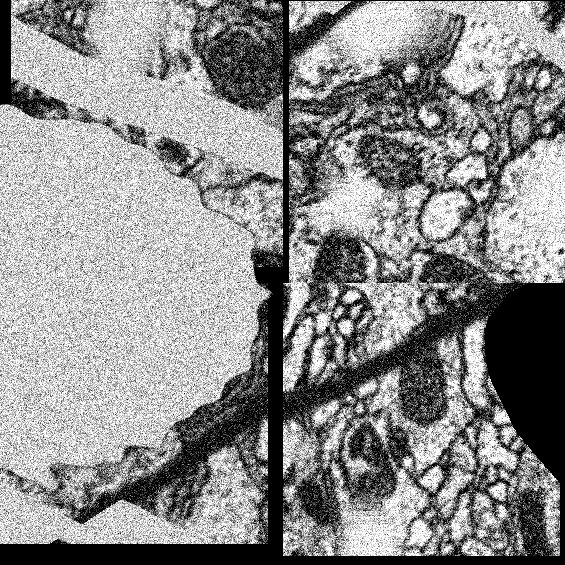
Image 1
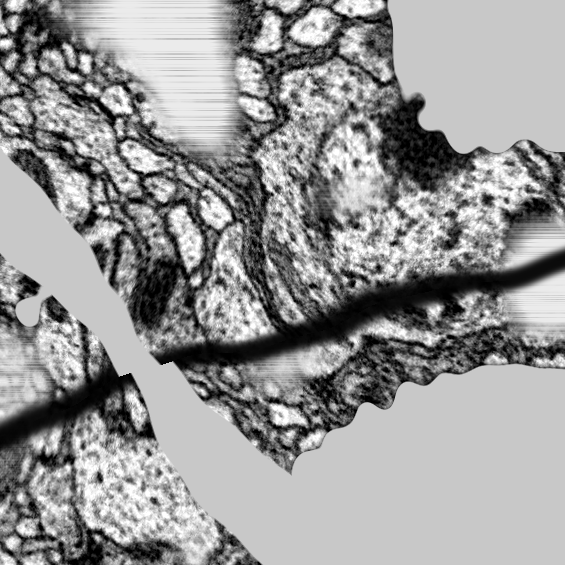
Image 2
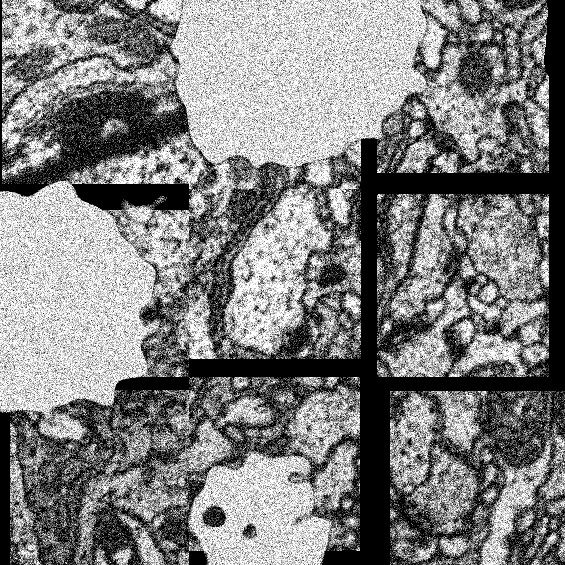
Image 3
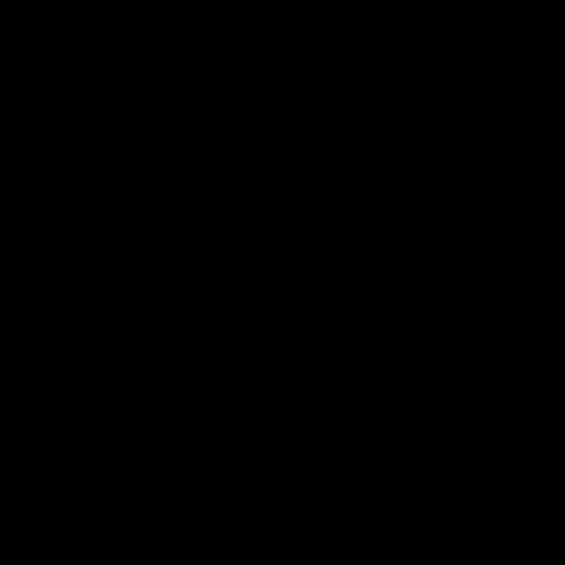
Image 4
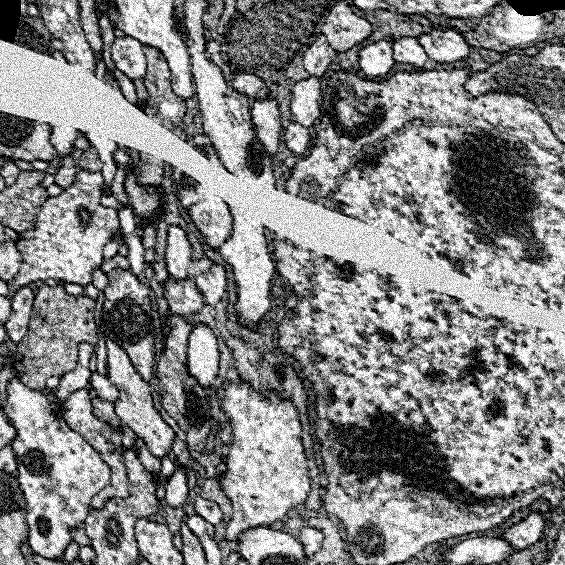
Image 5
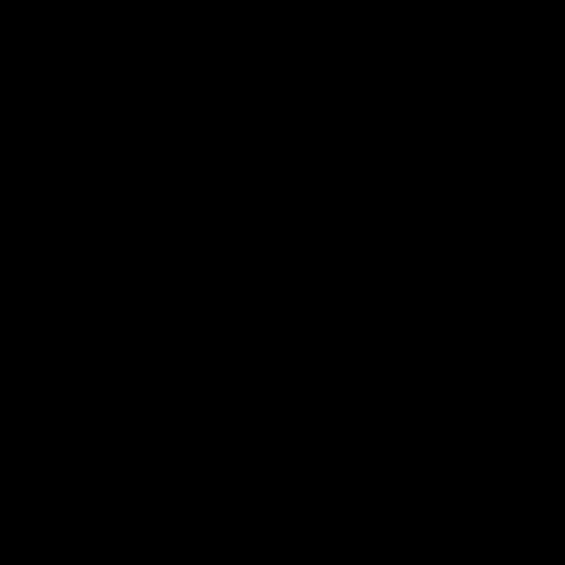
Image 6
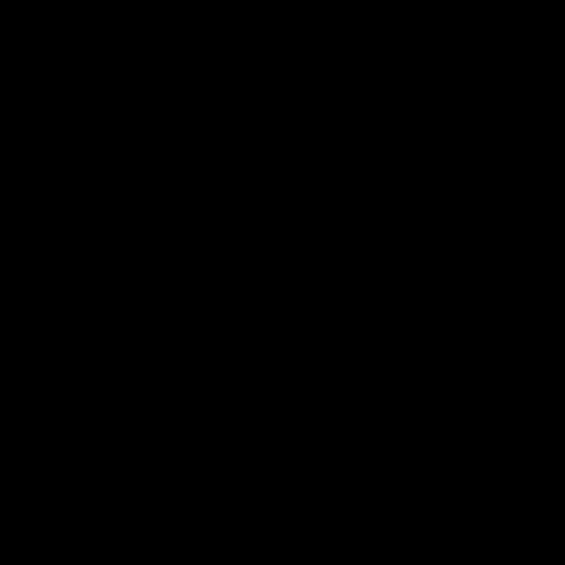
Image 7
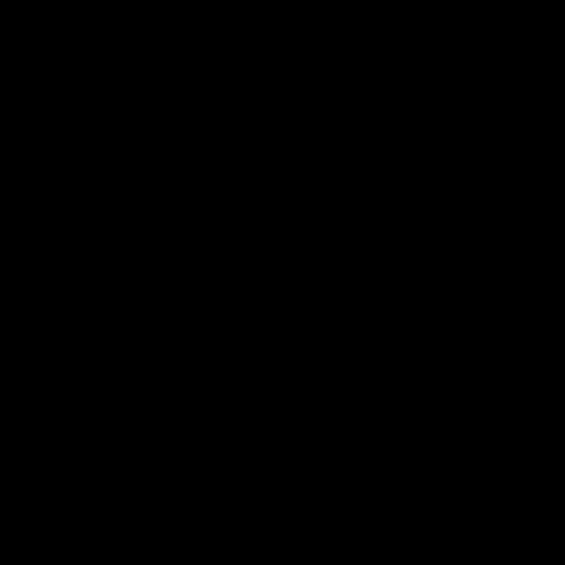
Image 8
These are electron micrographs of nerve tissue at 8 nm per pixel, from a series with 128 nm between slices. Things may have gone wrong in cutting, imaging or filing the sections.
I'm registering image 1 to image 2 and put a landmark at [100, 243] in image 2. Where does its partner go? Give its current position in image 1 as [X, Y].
[374, 439]

